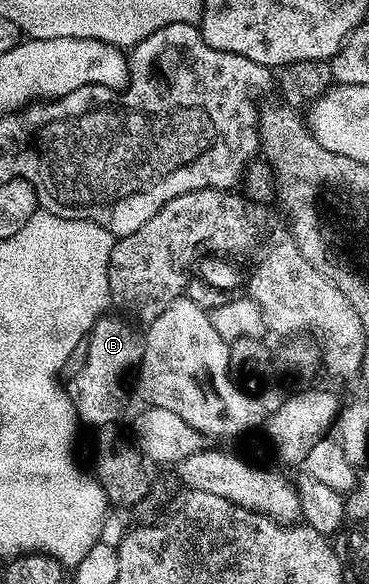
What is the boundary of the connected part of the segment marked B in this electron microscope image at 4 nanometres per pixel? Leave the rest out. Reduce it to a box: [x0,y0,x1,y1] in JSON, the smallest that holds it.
[66,313,145,427]

